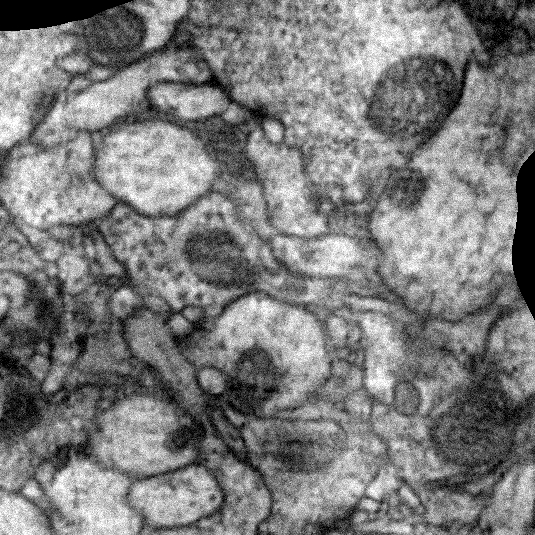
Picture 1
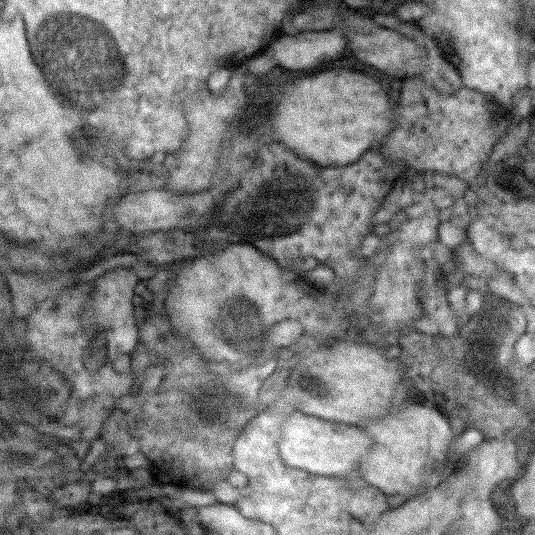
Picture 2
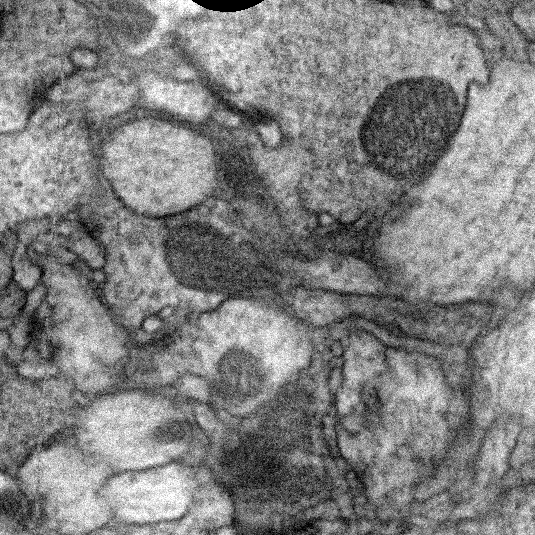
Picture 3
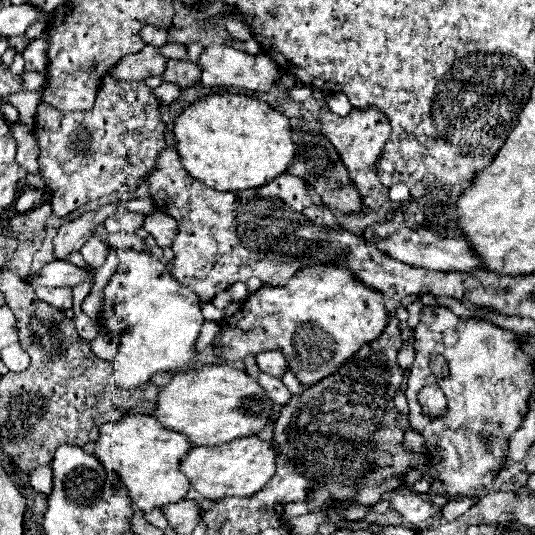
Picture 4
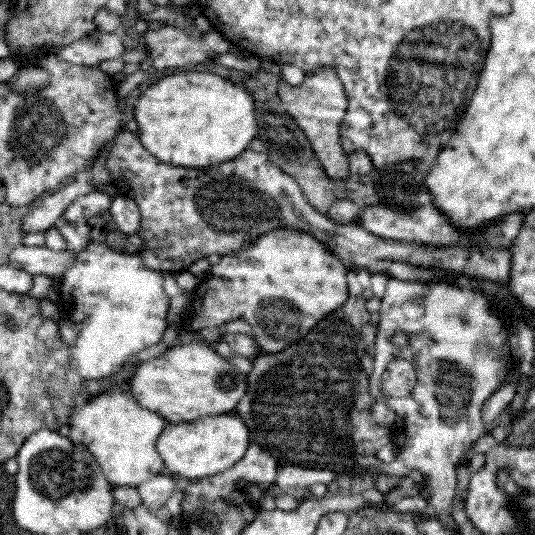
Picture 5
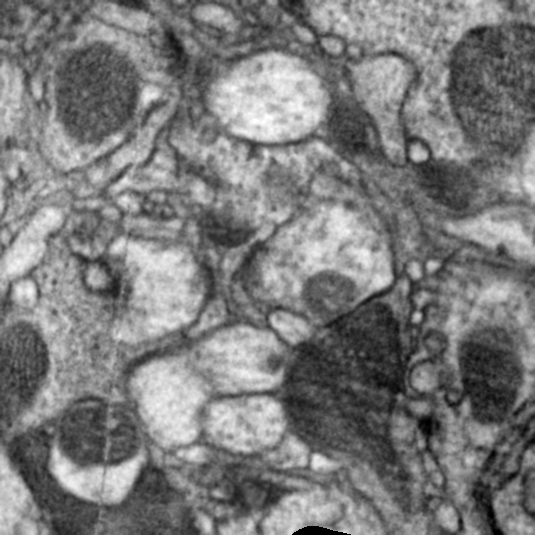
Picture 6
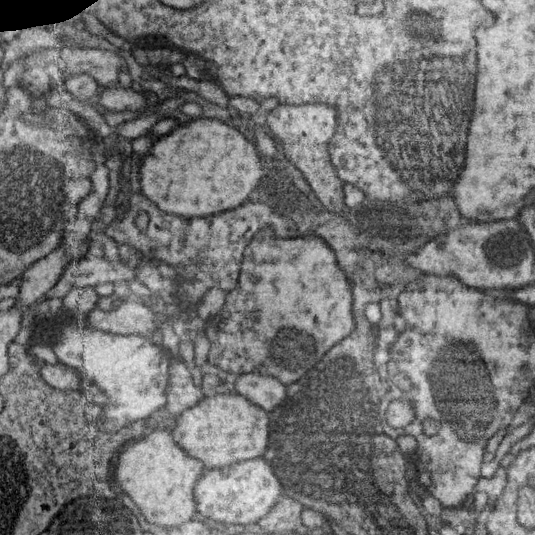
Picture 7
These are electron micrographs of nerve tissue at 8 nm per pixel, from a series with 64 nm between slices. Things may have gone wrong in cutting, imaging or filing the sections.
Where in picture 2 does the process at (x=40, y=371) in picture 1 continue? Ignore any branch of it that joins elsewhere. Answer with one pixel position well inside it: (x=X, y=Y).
(x=455, y=297)

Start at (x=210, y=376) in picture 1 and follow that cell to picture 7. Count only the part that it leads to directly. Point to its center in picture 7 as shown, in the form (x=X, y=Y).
(x=269, y=392)

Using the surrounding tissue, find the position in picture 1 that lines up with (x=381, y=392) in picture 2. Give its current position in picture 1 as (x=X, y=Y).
(x=121, y=444)

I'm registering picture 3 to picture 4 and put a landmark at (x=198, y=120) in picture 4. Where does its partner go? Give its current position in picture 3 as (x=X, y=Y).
(x=129, y=145)

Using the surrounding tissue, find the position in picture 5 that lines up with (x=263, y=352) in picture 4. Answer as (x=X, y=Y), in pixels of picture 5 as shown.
(x=226, y=330)

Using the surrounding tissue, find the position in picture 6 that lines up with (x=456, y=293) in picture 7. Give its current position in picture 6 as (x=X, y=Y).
(x=503, y=268)

